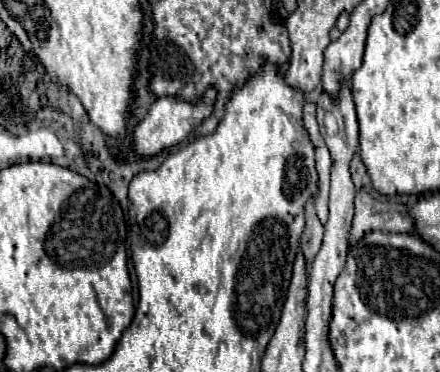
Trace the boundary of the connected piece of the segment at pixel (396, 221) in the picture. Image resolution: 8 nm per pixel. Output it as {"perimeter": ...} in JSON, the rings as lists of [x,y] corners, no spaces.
{"perimeter":[[[361,188],[355,196],[355,216],[353,216],[353,226],[349,234],[349,244],[357,244],[365,234],[381,230],[381,232],[413,232],[413,220],[407,214],[407,206],[403,204],[391,204],[391,202],[381,202],[375,200],[365,188]]]}

